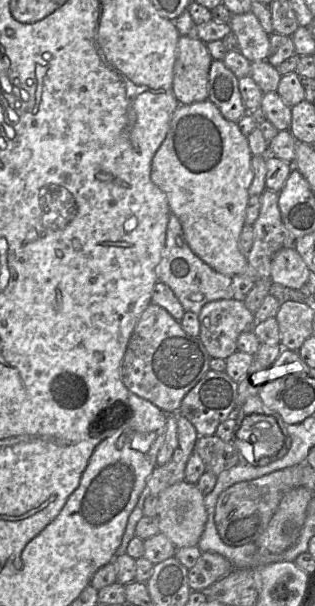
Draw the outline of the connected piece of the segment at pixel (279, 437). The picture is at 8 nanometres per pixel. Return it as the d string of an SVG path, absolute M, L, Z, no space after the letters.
M246 416L241 422L236 422L234 433L237 446L239 440L252 445L256 460L275 454L284 443L284 435L272 416Z

